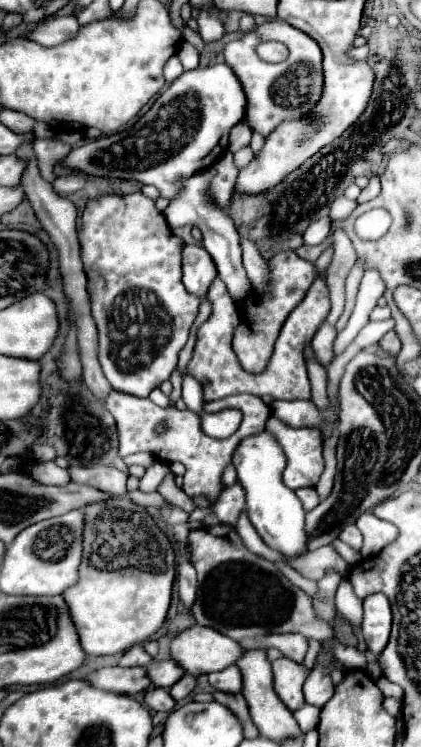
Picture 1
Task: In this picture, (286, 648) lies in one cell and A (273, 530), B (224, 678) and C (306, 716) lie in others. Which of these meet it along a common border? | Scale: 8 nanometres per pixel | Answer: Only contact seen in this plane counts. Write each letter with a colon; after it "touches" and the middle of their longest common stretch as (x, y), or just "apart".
A: apart
B: apart
C: apart

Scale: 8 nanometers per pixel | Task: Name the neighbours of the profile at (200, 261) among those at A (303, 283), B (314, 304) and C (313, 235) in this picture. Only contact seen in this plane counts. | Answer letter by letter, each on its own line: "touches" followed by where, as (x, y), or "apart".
A: apart
B: touches (209, 285)
C: apart

